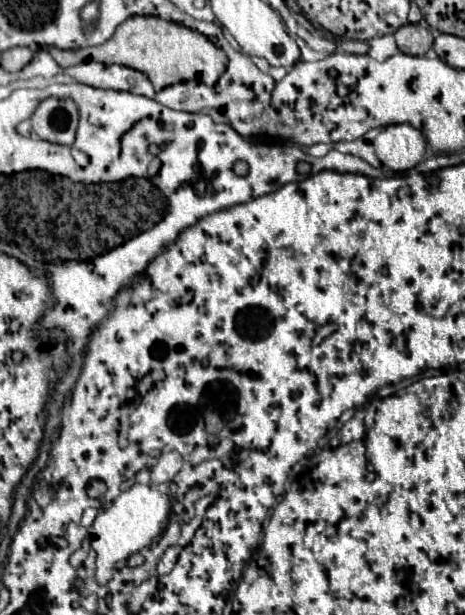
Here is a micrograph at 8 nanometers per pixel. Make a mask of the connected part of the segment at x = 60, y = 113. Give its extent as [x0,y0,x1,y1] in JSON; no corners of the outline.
[31,97,79,145]

